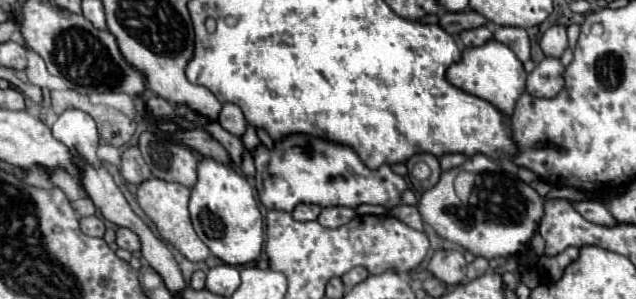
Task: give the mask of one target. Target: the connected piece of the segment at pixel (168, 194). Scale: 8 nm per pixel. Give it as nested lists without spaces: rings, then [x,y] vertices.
[[[149,178],[147,182],[141,182],[137,186],[137,202],[143,208],[143,212],[157,226],[161,238],[171,242],[187,260],[201,262],[201,260],[205,260],[209,256],[209,250],[199,240],[199,236],[195,234],[195,230],[191,226],[191,218],[189,218],[189,210],[187,210],[187,200],[189,200],[189,188],[183,186],[183,184],[177,184],[177,182],[163,182],[159,178]]]

